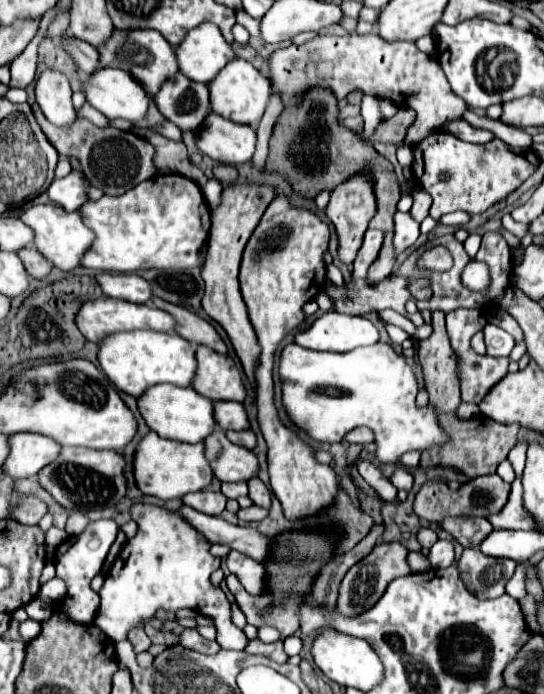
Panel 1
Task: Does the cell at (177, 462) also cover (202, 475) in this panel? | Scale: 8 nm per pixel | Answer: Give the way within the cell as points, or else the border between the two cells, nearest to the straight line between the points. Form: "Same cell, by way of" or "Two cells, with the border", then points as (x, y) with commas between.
Same cell, by way of (185, 472)

